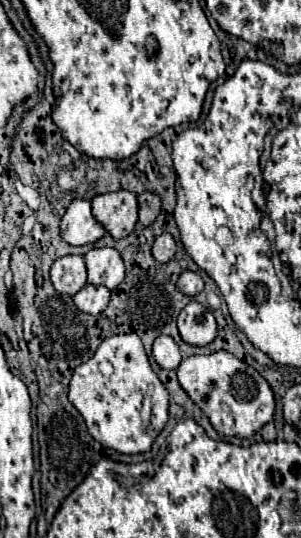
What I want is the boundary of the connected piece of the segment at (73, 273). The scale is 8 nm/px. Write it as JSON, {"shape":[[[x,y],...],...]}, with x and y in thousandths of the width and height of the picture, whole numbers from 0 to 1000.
{"shape":[[[213,476],[173,491],[173,528],[193,543],[246,550],[286,532],[286,491],[272,476]]]}

